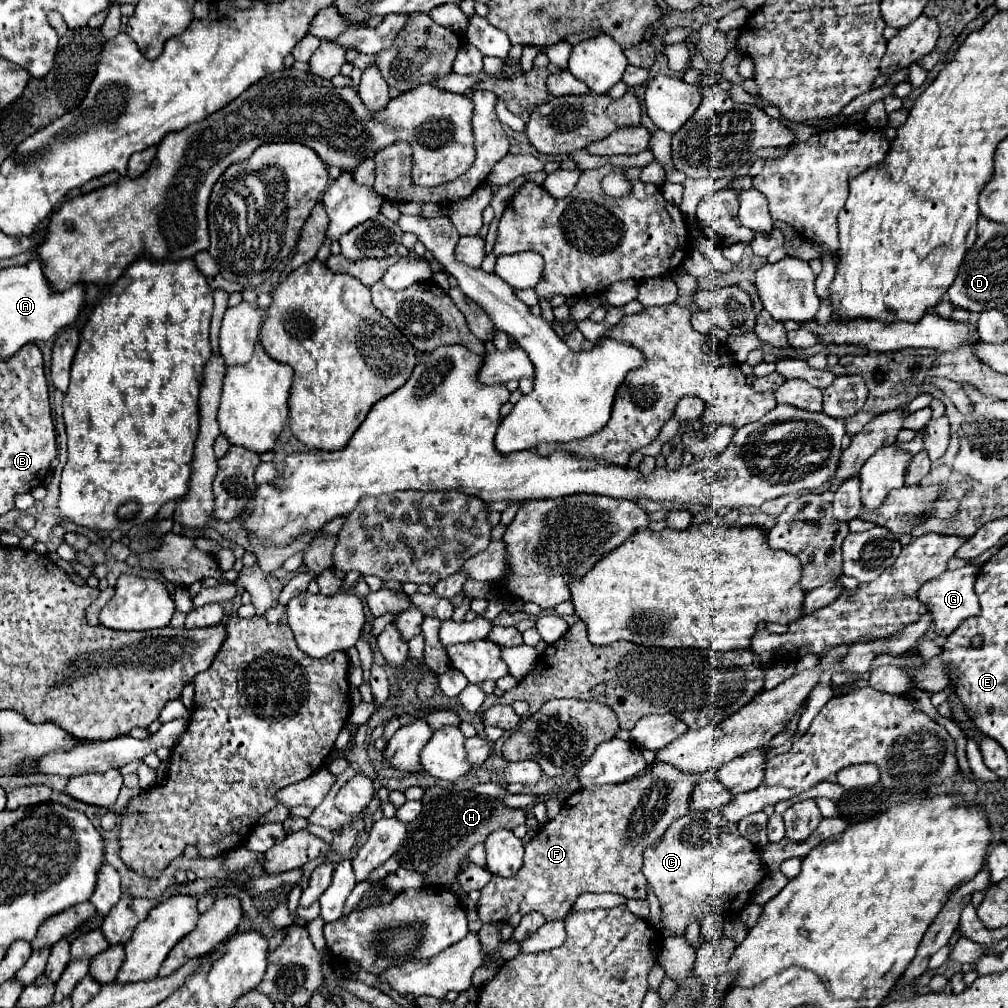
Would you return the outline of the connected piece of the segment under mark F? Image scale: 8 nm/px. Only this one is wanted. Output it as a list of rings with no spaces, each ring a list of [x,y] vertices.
[[[658,763],[636,779],[608,785],[608,787],[588,787],[576,791],[568,797],[556,815],[548,821],[538,835],[526,845],[524,865],[514,877],[492,877],[492,881],[482,889],[478,903],[478,915],[482,923],[500,921],[512,913],[530,913],[540,911],[548,921],[564,917],[576,899],[582,893],[618,893],[624,897],[646,899],[648,883],[642,875],[642,853],[646,847],[656,843],[668,825],[680,815],[688,813],[690,797],[702,779],[708,779],[710,773],[684,773],[670,763]]]

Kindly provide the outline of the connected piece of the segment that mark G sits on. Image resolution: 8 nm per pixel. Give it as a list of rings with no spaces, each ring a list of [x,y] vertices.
[[[964,567],[958,571],[944,571],[944,575],[932,579],[920,587],[920,591],[918,591],[920,601],[924,601],[928,605],[928,609],[932,611],[934,631],[940,637],[948,637],[968,617],[976,617],[980,613],[978,597],[974,593],[974,583],[976,583],[976,573],[972,573],[972,567]]]

